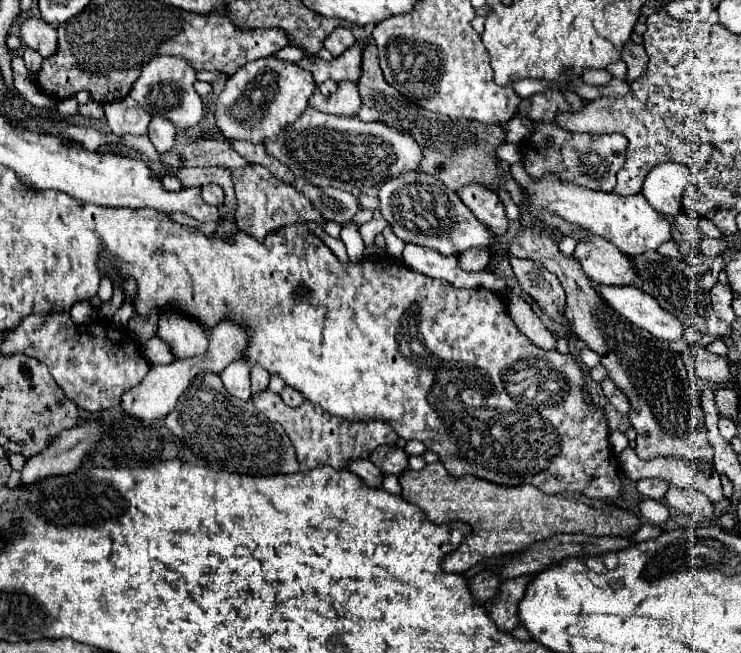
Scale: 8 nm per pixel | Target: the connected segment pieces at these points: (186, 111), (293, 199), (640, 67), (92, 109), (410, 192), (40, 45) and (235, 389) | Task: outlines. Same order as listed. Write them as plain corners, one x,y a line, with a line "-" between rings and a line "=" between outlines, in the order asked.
154,56
154,60
150,60
146,68
142,68
142,74
136,80
134,88
130,90
130,96
148,114
158,114
162,118
168,118
178,128
190,128
202,120
202,100
192,86
194,80
196,80
196,72
184,58
=
258,164
246,166
242,170
232,170
234,176
234,192
236,192
236,226
254,236
256,240
264,240
264,236
270,230
294,224
294,222
318,222
318,224
326,224
326,220
322,218
322,214
318,210
314,210
314,206
310,204
310,200
306,200
306,196
302,196
294,186
280,182
278,178
274,178
274,174
=
628,40
628,42
624,44
622,60
624,60
626,66
628,66
628,76
626,76
628,82
640,78
642,72
646,70
646,64
648,64
648,56
646,56
646,52
644,52
644,46
634,44
632,40
=
88,102
88,104
78,104
78,112
86,118
104,118
104,108
102,104
94,104
94,102
=
406,172
406,176
390,178
380,188
382,216
392,226
394,234
410,244
428,246
442,256
454,256
468,248
488,248
498,252
496,236
486,228
458,198
458,194
446,188
438,178
426,172
=
26,18
22,24
20,24
20,36
22,36
22,42
36,50
42,58
50,58
54,56
54,52
58,50
58,34
56,30
44,22
44,20
38,20
38,18
=
232,362
220,378
224,382
224,388
232,396
240,400
250,400
250,366
246,362

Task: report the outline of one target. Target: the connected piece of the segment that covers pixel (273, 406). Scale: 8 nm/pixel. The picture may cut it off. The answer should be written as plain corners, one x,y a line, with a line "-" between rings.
262,390
252,396
254,406
270,420
284,426
288,438
294,444
296,458
300,460
300,470
312,470
318,466
332,466
336,470
346,470
346,464
350,460
368,458
374,448
382,444
394,444
398,440
398,434
390,428
390,424
382,420
370,420
370,422
350,422
342,420
338,416
326,414
320,406
305,400
300,407
290,408
282,402
280,394
272,390

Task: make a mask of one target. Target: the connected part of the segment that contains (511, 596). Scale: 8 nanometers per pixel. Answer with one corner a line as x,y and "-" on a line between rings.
526,574
520,578
506,580
500,588
500,596
496,600
488,602
490,618
496,622
496,626
504,632
512,632
516,626
520,626
518,620
518,604
526,594
526,586
534,580
534,574

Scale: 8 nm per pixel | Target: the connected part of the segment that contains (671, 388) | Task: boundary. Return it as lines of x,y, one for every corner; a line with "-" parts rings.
520,228
508,246
508,254
536,260
560,278
566,290
566,320
572,326
574,336
600,356
600,364
608,370
608,378
614,380
630,402
628,418
638,434
634,448
638,458
648,460
654,456
678,456
692,462
712,464
712,446
706,438
706,426
698,416
700,392
674,344
650,336
650,332
630,324
608,304
602,304
604,300
582,272
578,260
564,256
544,228

